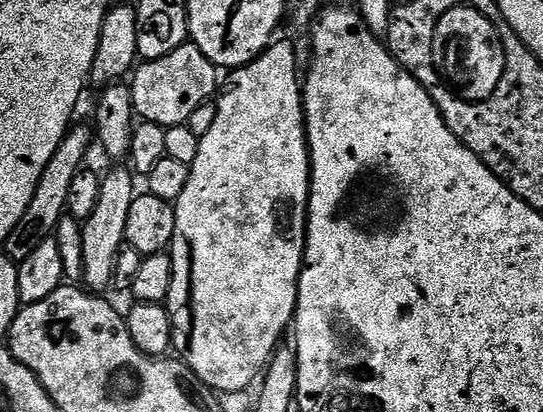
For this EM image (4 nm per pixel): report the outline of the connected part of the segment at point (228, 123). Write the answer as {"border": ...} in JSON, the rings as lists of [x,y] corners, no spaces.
{"border":[[[275,40],[260,57],[253,58],[247,66],[231,69],[229,74],[230,83],[227,84],[226,91],[224,86],[216,98],[216,120],[212,120],[212,128],[208,128],[208,132],[202,137],[200,152],[196,152],[196,160],[189,166],[190,175],[188,184],[184,184],[184,192],[180,192],[177,202],[173,203],[176,232],[168,251],[174,265],[170,298],[190,302],[190,314],[174,312],[170,315],[170,327],[174,329],[173,345],[176,350],[178,346],[177,353],[190,365],[192,372],[196,372],[201,382],[223,395],[234,394],[245,386],[255,385],[256,379],[265,371],[266,363],[274,357],[274,351],[283,341],[282,333],[285,330],[287,333],[296,317],[298,278],[302,274],[302,258],[306,254],[306,223],[310,208],[310,143],[306,141],[304,86],[300,81],[300,70],[298,74],[298,54],[294,51],[293,44]]]}

